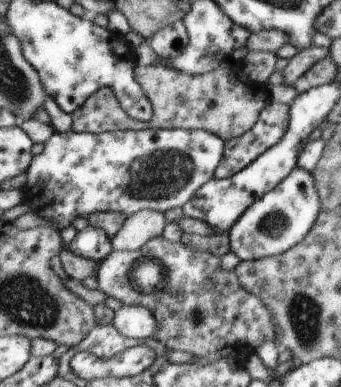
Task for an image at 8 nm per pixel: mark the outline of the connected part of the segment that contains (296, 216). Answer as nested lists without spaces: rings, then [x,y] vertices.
[[[296,166],[274,190],[253,202],[230,229],[230,252],[243,263],[278,256],[294,248],[308,236],[321,210],[318,184],[314,180],[314,174]]]

